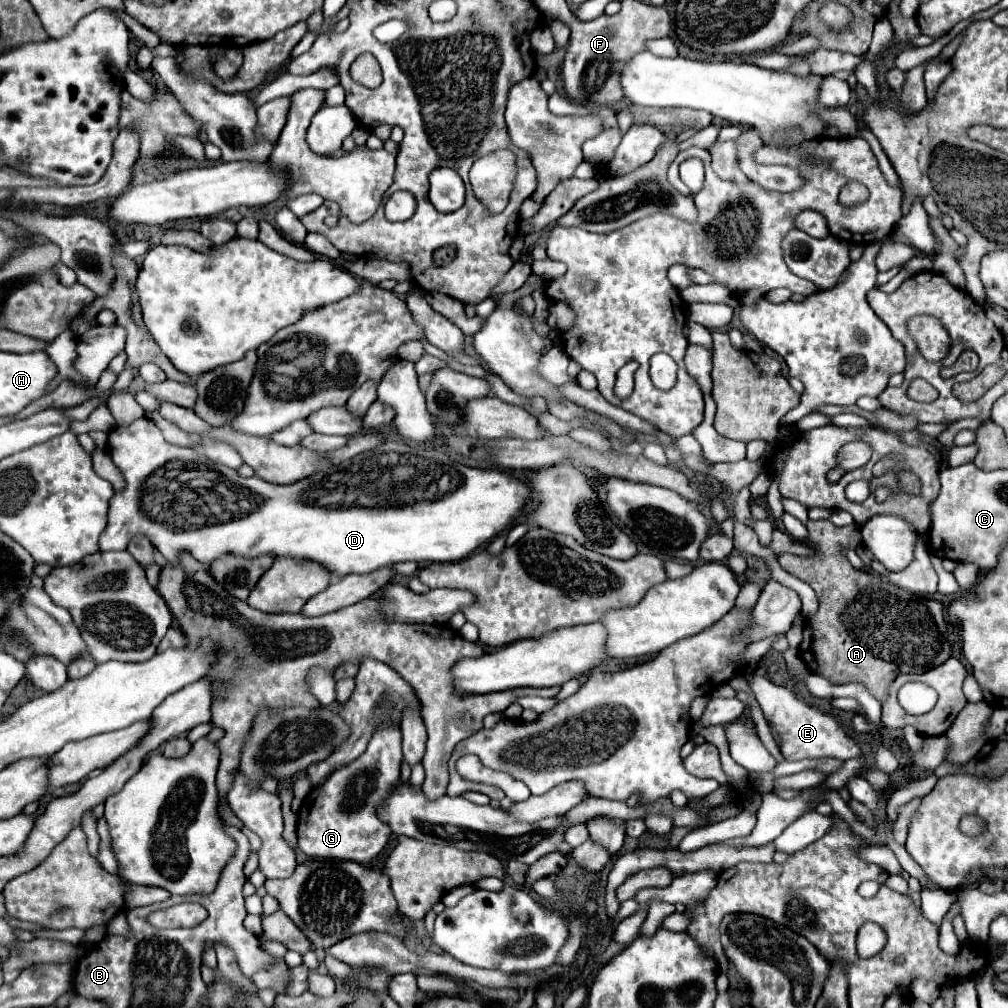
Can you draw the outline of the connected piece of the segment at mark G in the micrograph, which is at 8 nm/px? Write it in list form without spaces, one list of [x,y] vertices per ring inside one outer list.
[[[397,723],[379,727],[359,759],[337,769],[323,787],[313,789],[305,797],[297,825],[299,849],[314,859],[371,861],[391,835],[391,829],[387,829],[375,813],[375,801],[391,793],[391,785],[399,779],[401,759],[401,727]]]

